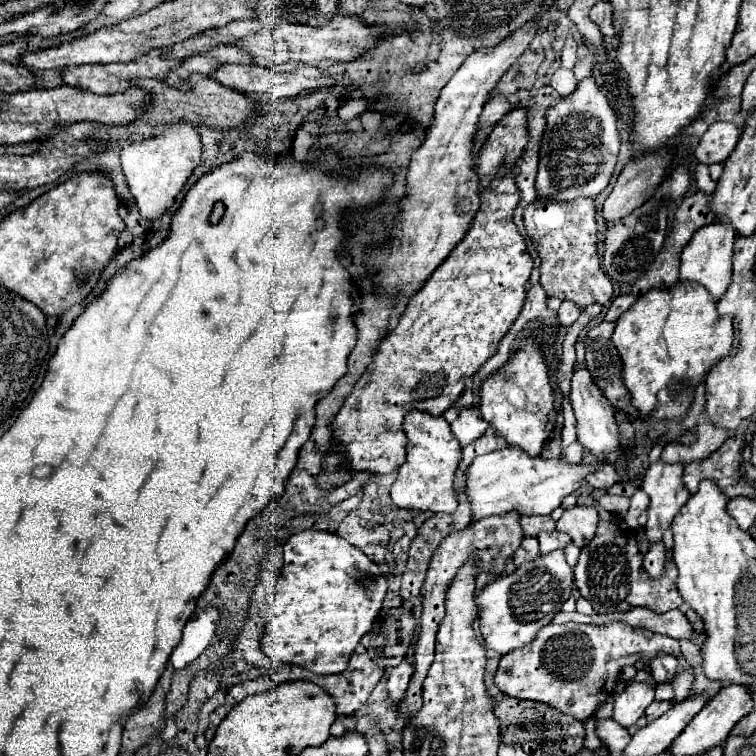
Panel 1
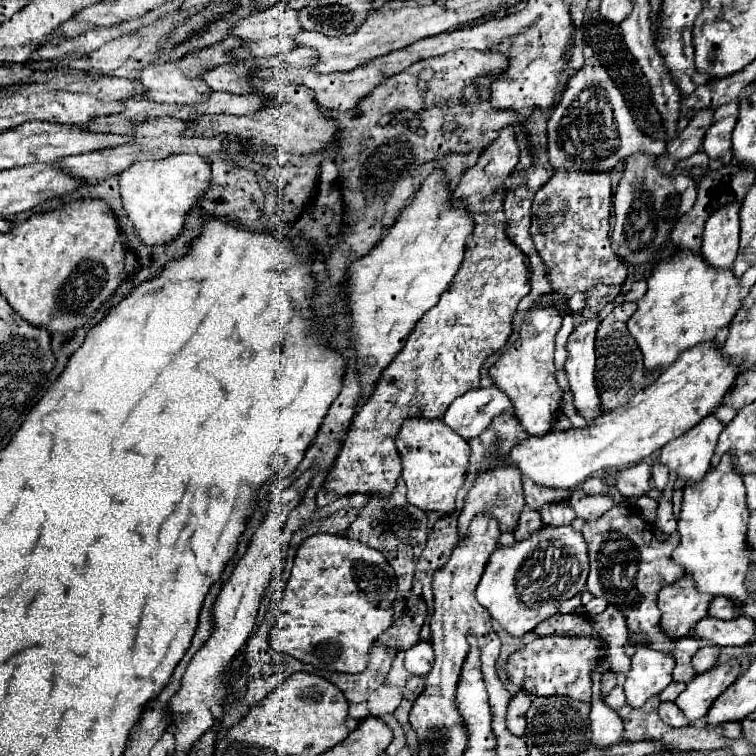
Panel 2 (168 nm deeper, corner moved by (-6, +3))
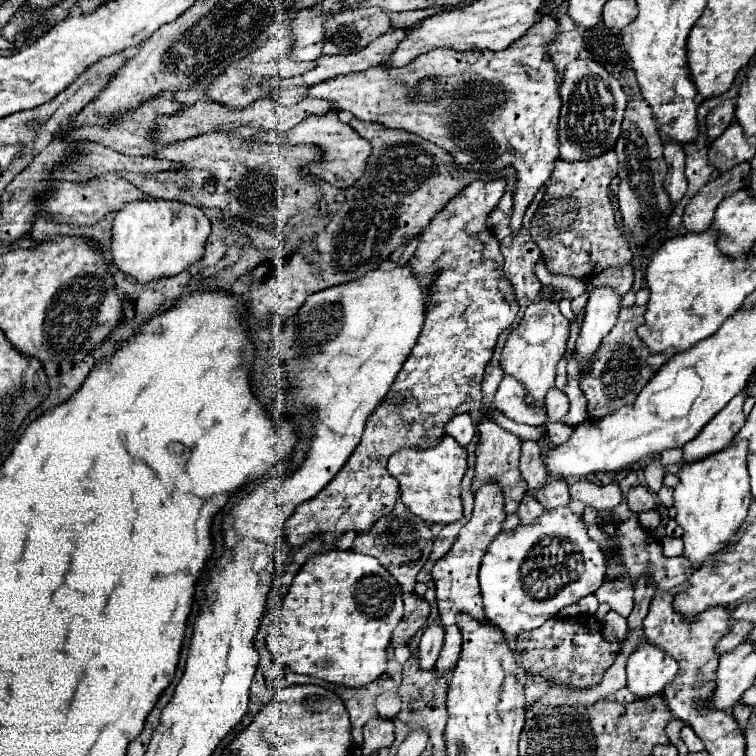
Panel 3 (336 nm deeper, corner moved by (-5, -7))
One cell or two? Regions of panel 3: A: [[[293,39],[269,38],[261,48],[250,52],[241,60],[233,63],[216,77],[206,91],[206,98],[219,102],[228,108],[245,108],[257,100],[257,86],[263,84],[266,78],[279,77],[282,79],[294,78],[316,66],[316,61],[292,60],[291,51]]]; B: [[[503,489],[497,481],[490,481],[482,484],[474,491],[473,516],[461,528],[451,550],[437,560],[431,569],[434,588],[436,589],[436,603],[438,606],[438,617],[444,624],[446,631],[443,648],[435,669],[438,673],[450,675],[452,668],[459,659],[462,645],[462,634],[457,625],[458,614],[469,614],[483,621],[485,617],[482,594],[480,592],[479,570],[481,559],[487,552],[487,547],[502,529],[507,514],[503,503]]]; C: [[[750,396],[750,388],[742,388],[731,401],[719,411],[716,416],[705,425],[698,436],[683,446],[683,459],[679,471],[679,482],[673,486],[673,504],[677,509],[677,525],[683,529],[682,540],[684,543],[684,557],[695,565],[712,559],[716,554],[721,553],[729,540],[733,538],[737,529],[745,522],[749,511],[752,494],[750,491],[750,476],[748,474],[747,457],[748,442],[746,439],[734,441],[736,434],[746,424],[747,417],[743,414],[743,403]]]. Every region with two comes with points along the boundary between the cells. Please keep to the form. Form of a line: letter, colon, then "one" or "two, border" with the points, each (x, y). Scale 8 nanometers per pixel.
A: one
B: one
C: two, border (733, 440), (727, 447), (723, 447), (700, 459), (681, 464)

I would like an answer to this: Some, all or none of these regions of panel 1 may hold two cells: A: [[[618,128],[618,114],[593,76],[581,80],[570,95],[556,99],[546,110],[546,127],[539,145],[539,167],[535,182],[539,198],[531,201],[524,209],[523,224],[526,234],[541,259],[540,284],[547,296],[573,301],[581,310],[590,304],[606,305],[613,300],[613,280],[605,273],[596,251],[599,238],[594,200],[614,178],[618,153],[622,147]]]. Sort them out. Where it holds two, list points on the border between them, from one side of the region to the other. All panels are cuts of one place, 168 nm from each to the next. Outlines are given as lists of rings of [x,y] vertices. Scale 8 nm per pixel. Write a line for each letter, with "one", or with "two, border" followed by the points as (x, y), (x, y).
A: two, border (539, 198), (544, 197), (559, 201), (572, 200), (580, 196), (594, 198)

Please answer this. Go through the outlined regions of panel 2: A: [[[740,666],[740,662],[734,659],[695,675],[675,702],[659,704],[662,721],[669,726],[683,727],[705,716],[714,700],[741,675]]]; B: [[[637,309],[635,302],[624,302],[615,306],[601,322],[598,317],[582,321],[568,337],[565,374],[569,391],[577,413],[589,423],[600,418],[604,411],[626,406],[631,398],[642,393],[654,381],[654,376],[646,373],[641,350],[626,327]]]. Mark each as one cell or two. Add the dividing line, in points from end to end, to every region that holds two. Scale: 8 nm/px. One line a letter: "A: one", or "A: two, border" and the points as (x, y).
A: two, border (675, 702), (682, 715), (690, 723)
B: two, border (600, 322), (594, 334), (594, 380), (601, 398), (601, 404), (605, 410)

